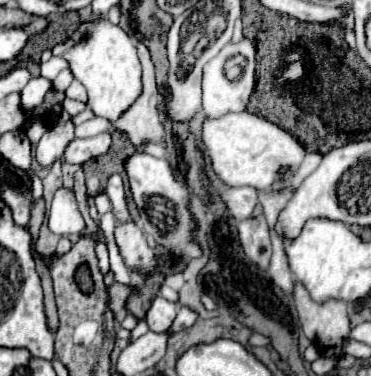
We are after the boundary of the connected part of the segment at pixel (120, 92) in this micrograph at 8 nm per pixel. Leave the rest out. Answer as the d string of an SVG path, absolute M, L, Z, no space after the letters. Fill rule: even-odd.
M109 21L81 23L79 29L87 33L87 39L83 39L81 45L73 45L71 41L57 45L57 55L69 61L75 79L87 87L89 107L93 109L93 113L115 123L137 101L143 89L137 47L133 39L125 31L121 31L119 25L113 25Z

